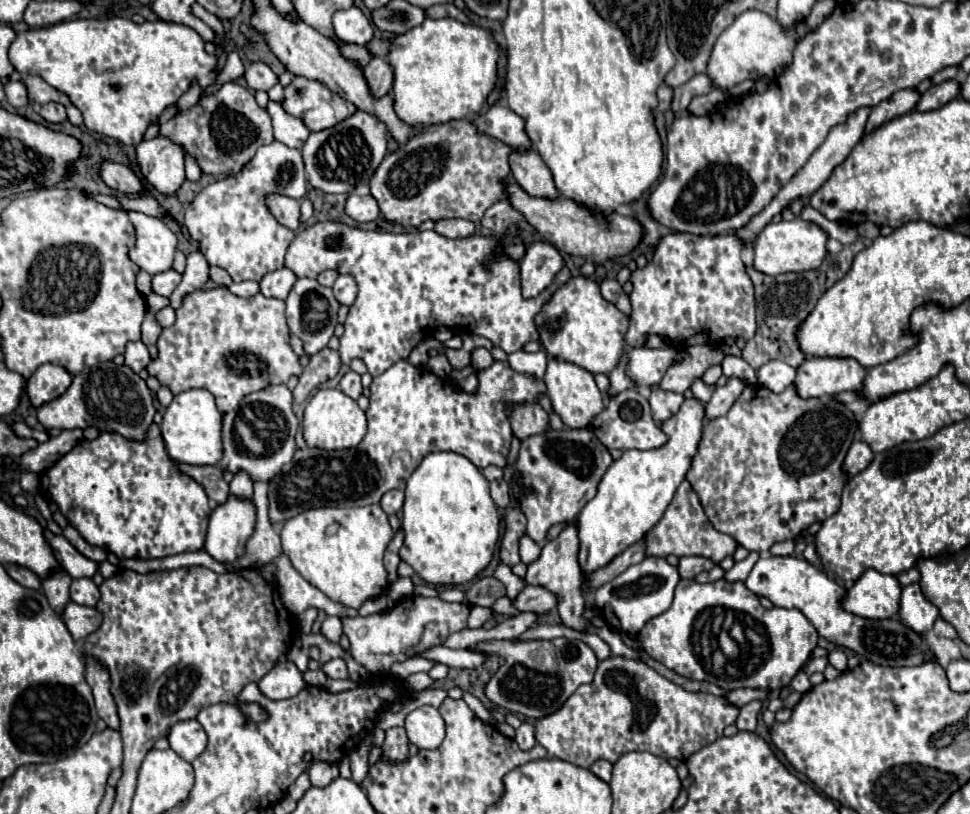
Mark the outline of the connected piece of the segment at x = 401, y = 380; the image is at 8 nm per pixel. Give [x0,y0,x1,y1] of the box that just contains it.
[268,361,546,525]

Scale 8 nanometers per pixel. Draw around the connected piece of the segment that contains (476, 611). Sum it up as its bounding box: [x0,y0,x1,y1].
[466,607,492,629]

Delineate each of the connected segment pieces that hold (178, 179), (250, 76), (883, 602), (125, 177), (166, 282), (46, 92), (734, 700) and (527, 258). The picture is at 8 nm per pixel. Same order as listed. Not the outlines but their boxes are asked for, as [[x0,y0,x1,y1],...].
[[136,135,184,195],[244,63,278,91],[844,569,902,619],[100,161,146,197],[152,269,182,297],[24,75,70,107],[724,689,768,707],[520,241,564,299]]

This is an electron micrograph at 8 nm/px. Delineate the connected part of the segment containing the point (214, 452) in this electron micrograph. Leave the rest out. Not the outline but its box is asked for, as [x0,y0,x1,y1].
[160,389,222,465]

